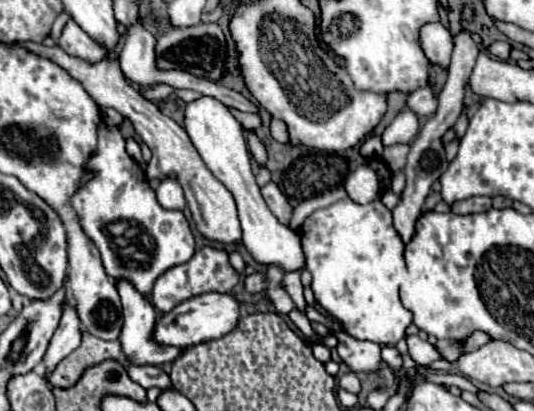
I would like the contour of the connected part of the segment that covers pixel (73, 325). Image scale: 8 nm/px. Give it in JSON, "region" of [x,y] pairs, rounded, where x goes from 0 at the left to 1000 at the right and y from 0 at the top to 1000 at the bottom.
{"region":[[[127,745],[116,764],[112,793],[101,808],[94,842],[79,871],[79,891],[82,891],[82,910],[97,910],[101,891],[109,891],[109,881],[116,871],[124,871],[139,847],[150,842],[150,822],[154,822],[154,788],[146,779],[146,764],[135,745]]]}

